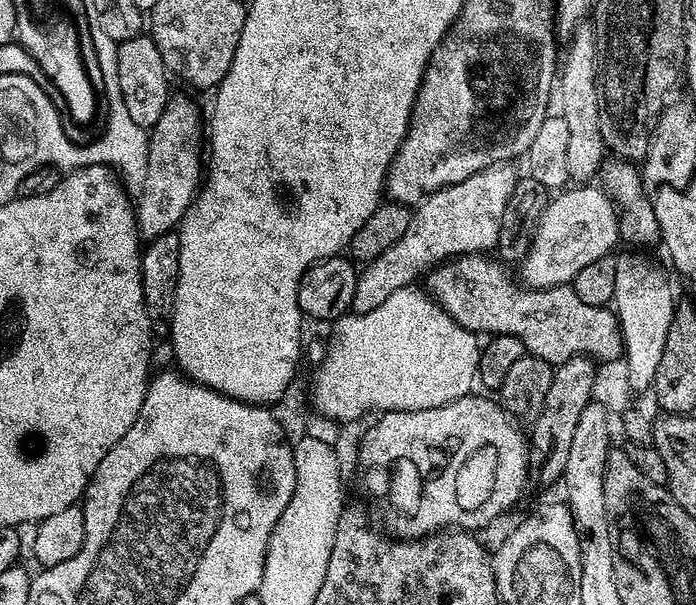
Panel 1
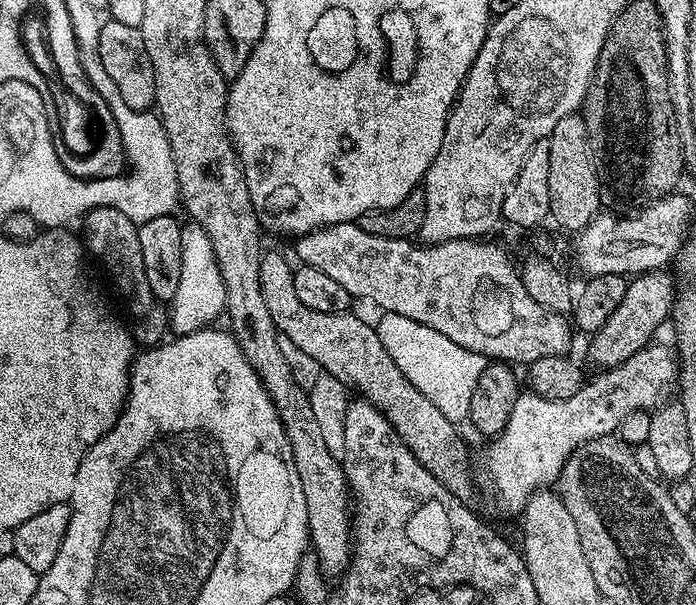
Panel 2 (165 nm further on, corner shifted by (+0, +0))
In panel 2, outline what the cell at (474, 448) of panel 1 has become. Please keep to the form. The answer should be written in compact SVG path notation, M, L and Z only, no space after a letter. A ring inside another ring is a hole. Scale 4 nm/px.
M653 342L647 348L638 350L638 354L626 358L626 362L596 375L600 376L594 377L593 380L591 377L580 387L578 394L570 394L570 398L565 400L542 398L530 390L521 391L519 398L514 402L514 410L510 410L510 422L506 422L504 429L485 443L488 445L480 456L481 462L484 463L484 480L492 487L496 504L502 511L523 513L526 502L537 490L547 489L559 481L562 466L566 464L566 458L570 458L575 448L599 436L613 435L631 412L655 409L665 399L664 392L670 391L671 388L673 391L677 383L678 360L659 342Z

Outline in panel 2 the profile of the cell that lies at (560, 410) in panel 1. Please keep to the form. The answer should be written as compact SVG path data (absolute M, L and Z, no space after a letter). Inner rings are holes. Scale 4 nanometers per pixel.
M668 270L641 272L628 280L628 289L622 302L618 302L618 310L606 318L605 324L591 333L588 344L588 360L597 364L597 369L607 370L626 362L638 350L647 348L653 343L656 331L671 317L672 306L676 302L678 284L673 273Z

